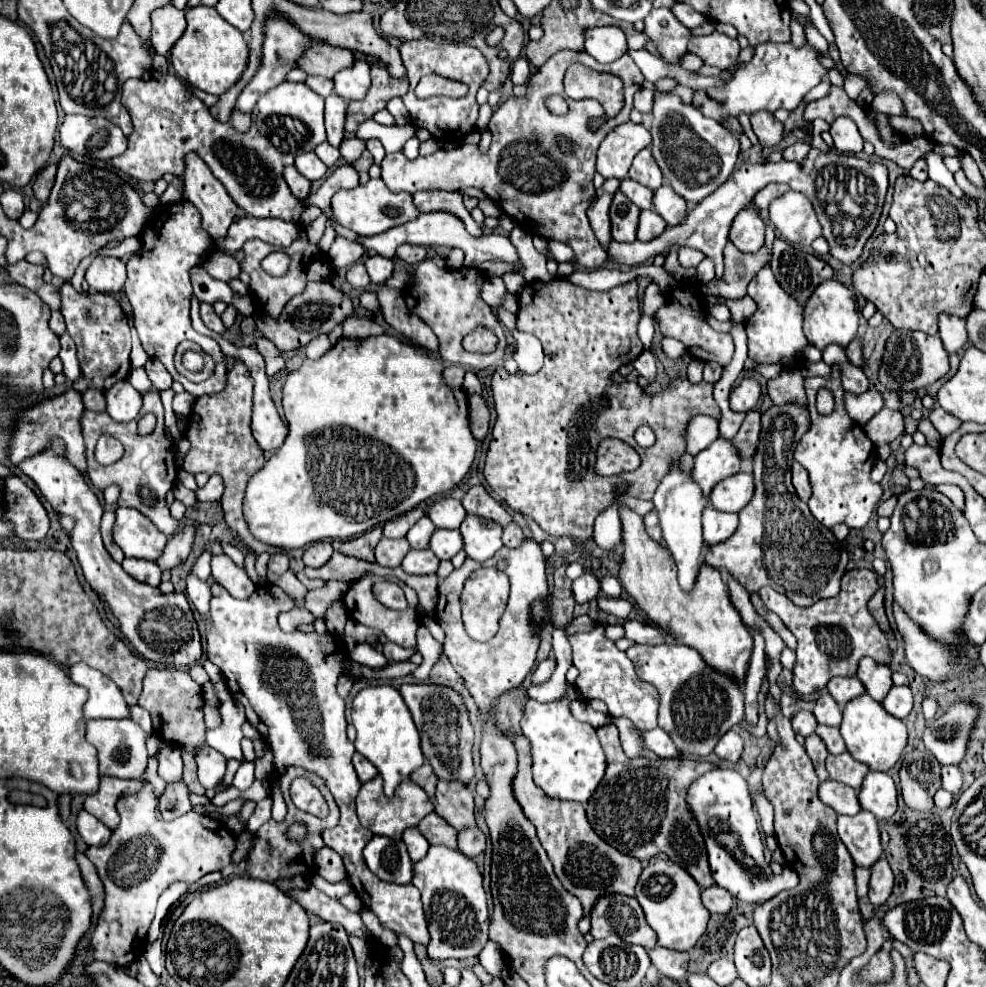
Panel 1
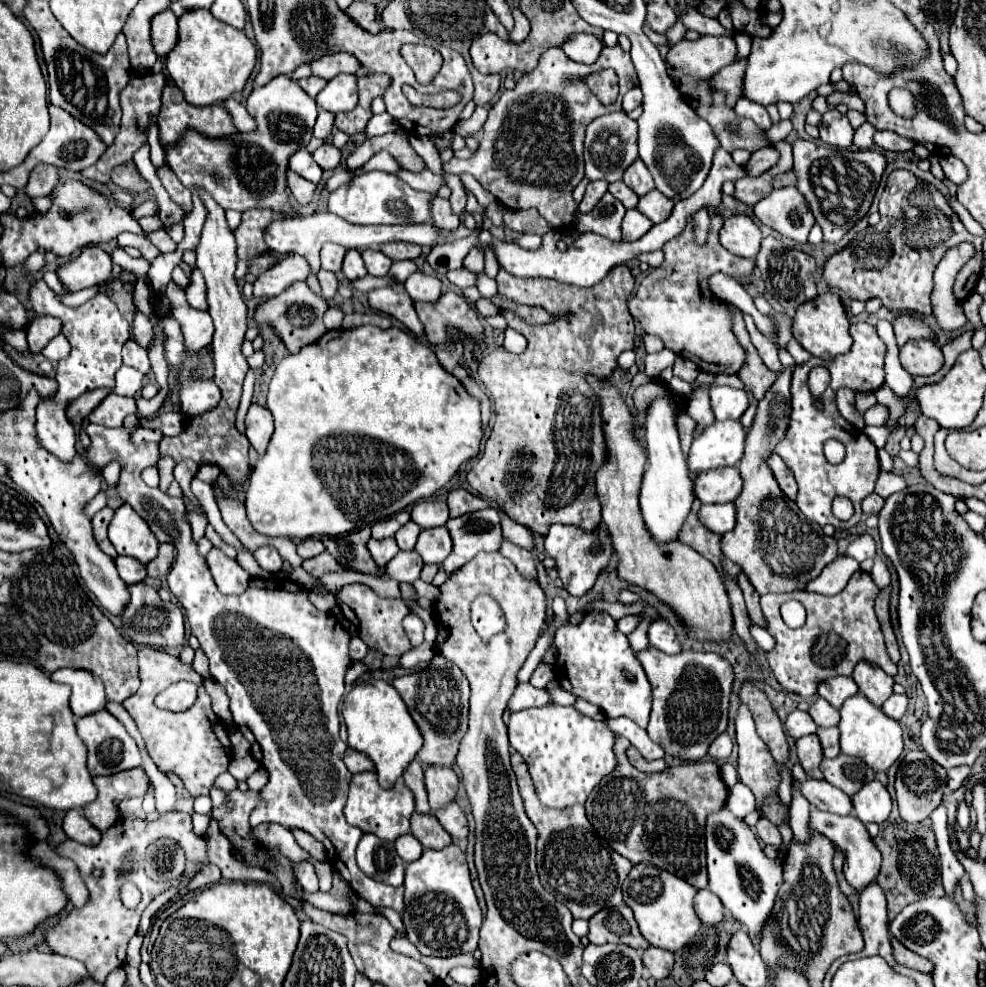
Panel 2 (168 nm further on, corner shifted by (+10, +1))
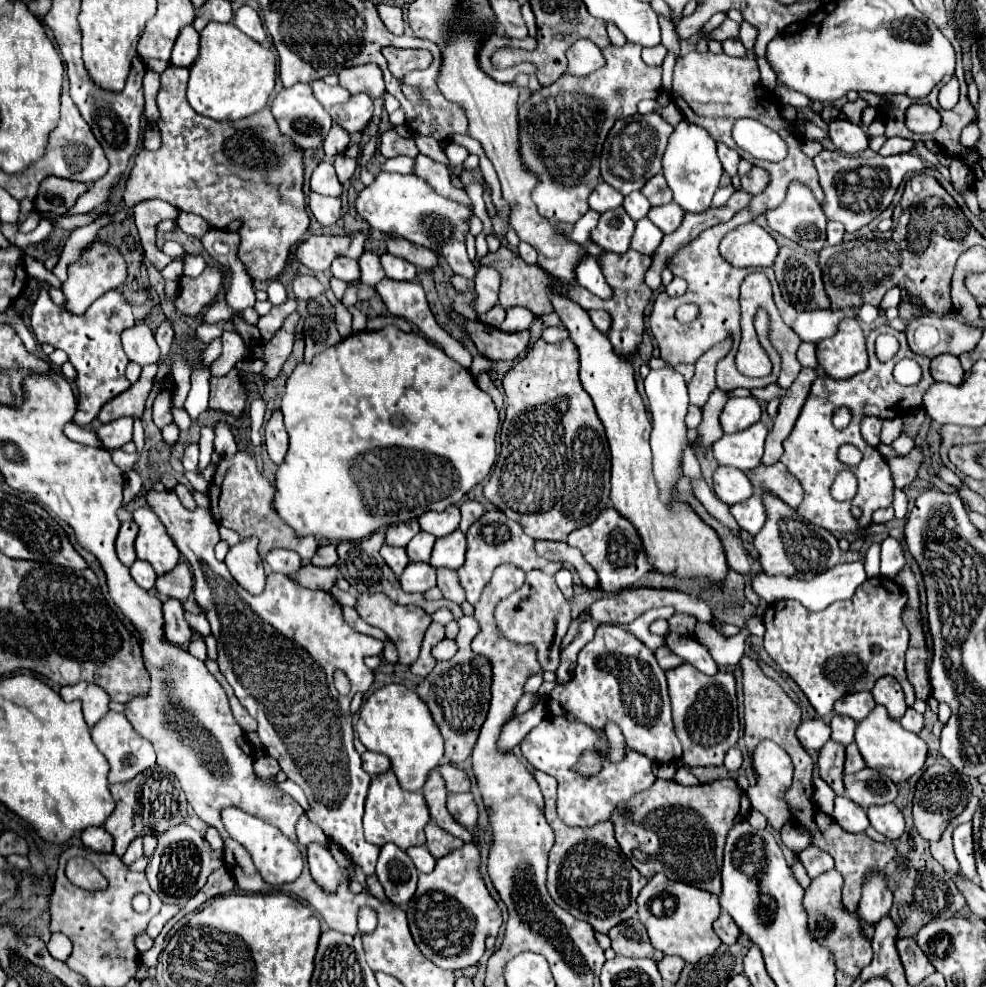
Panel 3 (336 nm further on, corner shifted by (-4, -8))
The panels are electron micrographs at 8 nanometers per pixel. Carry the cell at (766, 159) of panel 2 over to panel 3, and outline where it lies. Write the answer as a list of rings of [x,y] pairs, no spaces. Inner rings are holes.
[[[755,166],[749,174],[741,176],[741,186],[743,186],[743,190],[745,190],[745,192],[761,194],[761,192],[769,186],[769,178],[771,178],[771,176],[767,174],[767,170],[763,170],[763,168]]]

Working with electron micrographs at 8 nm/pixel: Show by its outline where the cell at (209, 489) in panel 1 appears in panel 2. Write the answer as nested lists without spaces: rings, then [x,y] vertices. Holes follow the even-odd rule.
[[[201,465],[197,471],[197,477],[209,485],[213,485],[213,481],[219,477],[219,467],[217,465]]]

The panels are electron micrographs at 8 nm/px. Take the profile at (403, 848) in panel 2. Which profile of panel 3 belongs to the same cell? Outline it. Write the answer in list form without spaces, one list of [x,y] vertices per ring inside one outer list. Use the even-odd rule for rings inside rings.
[[[425,846],[409,848],[407,854],[409,854],[409,858],[413,860],[413,864],[419,872],[431,872],[435,868],[435,858],[431,856],[431,852]]]

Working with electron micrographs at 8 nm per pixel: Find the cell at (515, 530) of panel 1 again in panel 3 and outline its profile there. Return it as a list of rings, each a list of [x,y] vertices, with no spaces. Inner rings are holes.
[[[541,570],[527,572],[527,580],[515,592],[515,596],[505,598],[495,608],[495,622],[503,638],[511,642],[519,642],[519,644],[529,644],[529,642],[535,644],[543,670],[553,670],[553,672],[557,670],[559,644],[571,624],[571,614],[569,614],[569,602],[561,594],[553,576],[547,576]]]

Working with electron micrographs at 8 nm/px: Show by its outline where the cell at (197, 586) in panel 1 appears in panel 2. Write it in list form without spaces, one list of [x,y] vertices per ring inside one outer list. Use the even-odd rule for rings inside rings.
[[[189,511],[189,513],[187,513],[187,521],[189,521],[191,527],[193,527],[193,539],[195,539],[195,541],[201,539],[203,533],[205,533],[205,527],[207,527],[207,523],[209,523],[207,515],[203,515],[201,511]]]

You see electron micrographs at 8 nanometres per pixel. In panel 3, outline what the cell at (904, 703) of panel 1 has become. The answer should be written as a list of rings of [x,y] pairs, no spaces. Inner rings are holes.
[[[907,708],[905,716],[901,718],[901,724],[905,726],[905,730],[917,734],[917,732],[921,732],[921,728],[923,728],[923,714],[915,712],[913,708]]]

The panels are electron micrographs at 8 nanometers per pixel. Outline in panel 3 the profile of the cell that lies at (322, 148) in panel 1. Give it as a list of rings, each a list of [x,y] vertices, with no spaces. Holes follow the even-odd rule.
[[[339,154],[339,156],[335,156],[333,166],[335,166],[337,178],[339,178],[341,182],[347,182],[347,180],[355,174],[357,160],[355,160],[355,158],[349,158],[349,156],[345,156],[345,154]]]

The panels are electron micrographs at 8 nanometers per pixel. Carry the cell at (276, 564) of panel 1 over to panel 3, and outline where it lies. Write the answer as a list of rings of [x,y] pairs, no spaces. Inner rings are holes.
[[[275,548],[271,550],[267,556],[265,556],[265,562],[269,564],[269,568],[273,572],[279,572],[279,574],[295,574],[299,568],[301,568],[301,558],[299,554],[291,552],[291,550],[281,550],[281,548]]]

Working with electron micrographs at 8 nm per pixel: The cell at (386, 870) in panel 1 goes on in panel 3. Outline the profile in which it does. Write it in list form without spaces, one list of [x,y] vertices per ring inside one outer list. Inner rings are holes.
[[[395,844],[381,846],[377,860],[377,878],[393,904],[407,904],[415,894],[417,868],[411,858]]]

